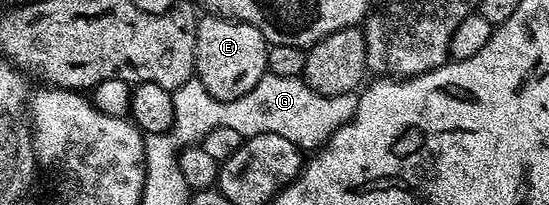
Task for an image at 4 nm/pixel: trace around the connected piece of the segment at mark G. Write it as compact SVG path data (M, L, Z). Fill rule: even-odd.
M267 72L265 77L240 99L221 101L213 97L197 79L184 82L174 94L174 145L160 145L164 161L170 161L172 173L178 165L179 152L197 146L216 127L232 127L245 139L261 133L284 135L303 151L314 151L326 144L326 140L340 127L354 120L358 106L358 93L345 93L325 97L308 87L302 77L285 77Z

